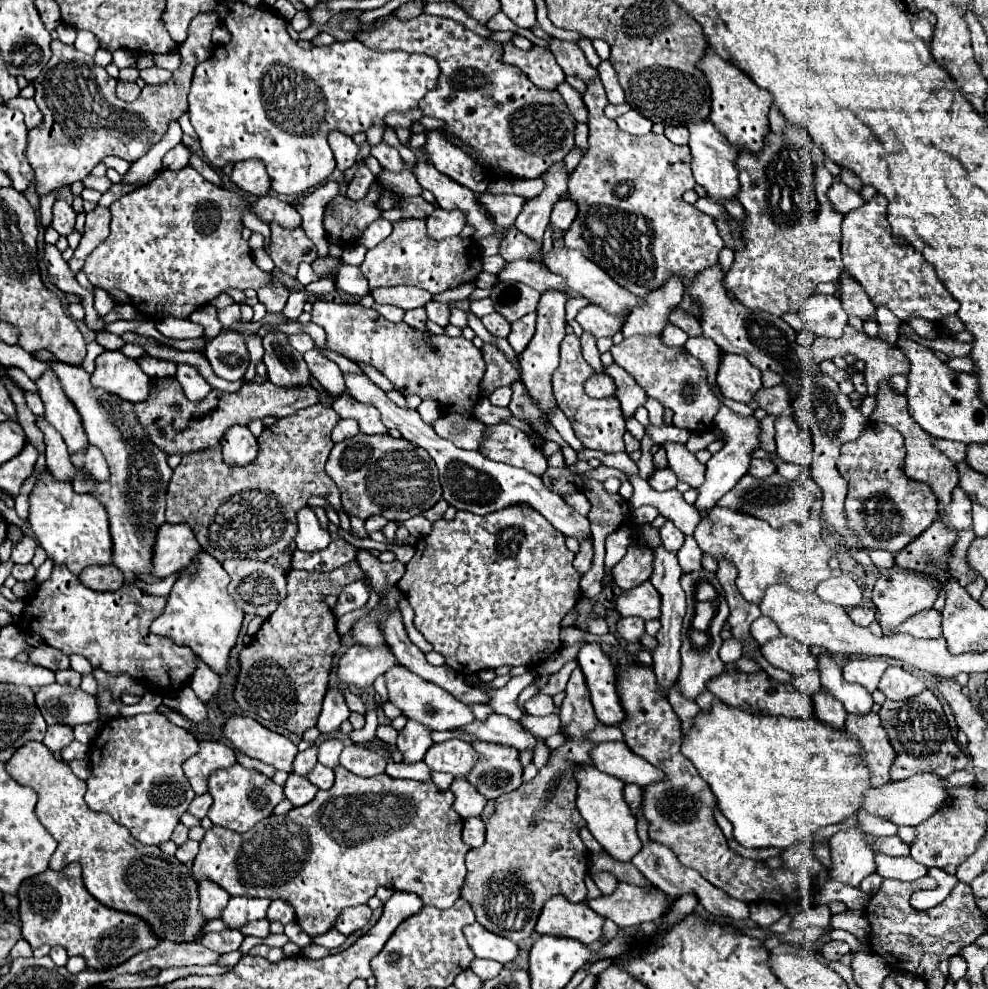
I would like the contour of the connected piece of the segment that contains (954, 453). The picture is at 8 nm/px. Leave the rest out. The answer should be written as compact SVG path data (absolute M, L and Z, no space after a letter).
M934 439L934 443L936 443L936 447L938 447L948 459L952 459L954 463L966 459L966 447L968 447L968 445L958 443L958 441L946 441L946 439Z

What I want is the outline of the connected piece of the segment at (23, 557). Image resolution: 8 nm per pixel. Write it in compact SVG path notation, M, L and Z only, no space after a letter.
M24 537L18 545L14 545L12 559L14 559L14 563L22 563L22 565L30 563L34 557L34 551L36 551L36 543L30 537Z

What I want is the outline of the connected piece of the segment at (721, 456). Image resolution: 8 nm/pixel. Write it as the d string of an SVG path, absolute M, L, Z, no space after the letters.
M722 405L714 417L714 423L726 435L726 445L718 453L714 453L712 459L706 463L706 481L698 489L700 495L698 495L698 501L694 503L698 509L704 509L704 511L712 509L716 505L716 501L724 493L728 493L728 489L732 489L740 481L740 477L744 477L748 473L752 453L756 449L760 449L760 421L754 415L742 417L734 411L730 411L726 405Z

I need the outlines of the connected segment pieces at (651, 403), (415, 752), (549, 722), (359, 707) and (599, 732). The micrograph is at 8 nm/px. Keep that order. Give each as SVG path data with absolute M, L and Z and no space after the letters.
M648 397L648 401L644 403L644 407L646 407L646 409L648 409L648 413L650 413L650 421L652 421L652 425L664 425L664 421L662 421L664 407L662 407L656 399Z
M408 719L406 727L400 731L398 743L396 743L400 753L404 755L404 763L418 763L418 761L422 761L424 753L432 745L430 733L432 731L428 731L428 727L424 727L422 723L416 723L414 719Z
M556 713L546 715L546 717L530 717L530 715L524 715L520 719L520 723L524 723L524 727L528 727L528 731L532 731L532 735L538 735L542 739L558 733L558 729L560 729L560 719L558 719Z
M344 689L344 695L346 695L346 703L348 703L350 711L354 711L354 713L360 713L360 715L364 715L364 713L366 713L364 701L362 701L358 695L354 695L350 689Z
M598 723L598 727L590 733L590 739L594 743L602 743L602 741L622 741L622 731L618 727L608 727L608 725L602 725Z

